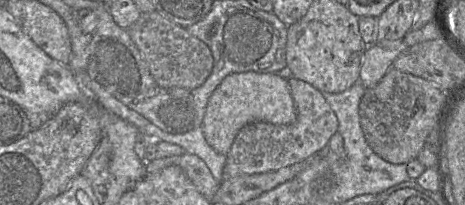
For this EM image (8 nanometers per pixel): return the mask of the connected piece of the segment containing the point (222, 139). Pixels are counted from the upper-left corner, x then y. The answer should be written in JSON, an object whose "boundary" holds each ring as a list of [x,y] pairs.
{"boundary":[[[253,71],[227,75],[209,98],[202,129],[207,143],[218,153],[227,155],[233,141],[245,125],[265,121],[289,125],[296,120],[296,108],[288,80],[276,73]]]}

